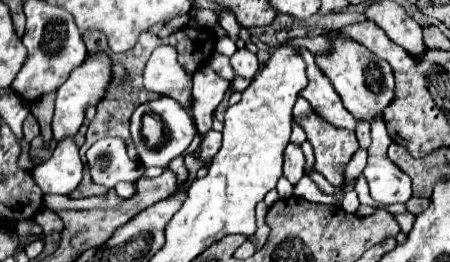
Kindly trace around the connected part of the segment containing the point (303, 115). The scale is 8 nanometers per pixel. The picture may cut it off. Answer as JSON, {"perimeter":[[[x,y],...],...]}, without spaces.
{"perimeter":[[[296,101],[294,119],[306,131],[306,137],[314,147],[316,171],[322,173],[328,183],[340,187],[344,183],[340,167],[348,163],[358,149],[356,135],[352,131],[336,129],[334,125],[326,123],[320,115],[314,113],[308,101]]]}

